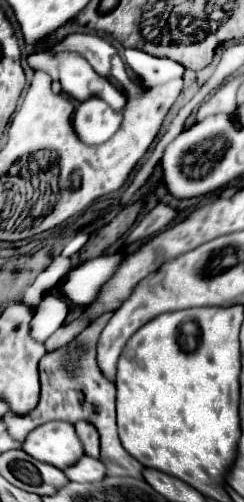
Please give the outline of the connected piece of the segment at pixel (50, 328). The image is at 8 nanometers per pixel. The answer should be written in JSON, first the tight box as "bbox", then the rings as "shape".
{"bbox":[30,294,68,344],"shape":[[[44,294],[36,306],[36,314],[30,320],[30,338],[44,344],[66,320],[68,304],[54,294]]]}

